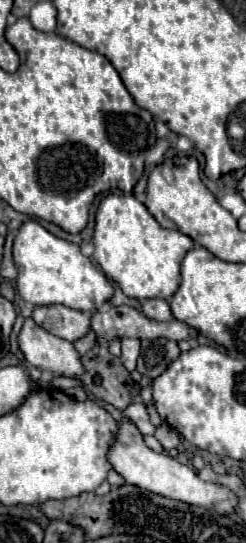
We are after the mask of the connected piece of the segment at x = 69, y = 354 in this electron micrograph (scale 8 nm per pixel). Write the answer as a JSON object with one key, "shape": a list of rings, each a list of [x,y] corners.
{"shape":[[[32,318],[24,320],[24,326],[18,334],[18,348],[22,350],[28,364],[56,376],[72,378],[84,372],[80,364],[80,354],[74,350],[72,342],[52,336]]]}

